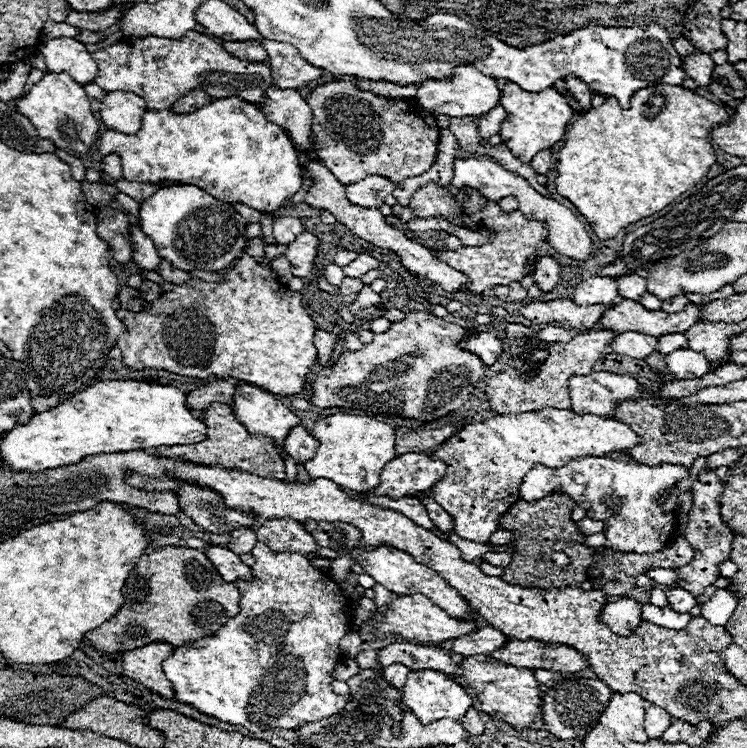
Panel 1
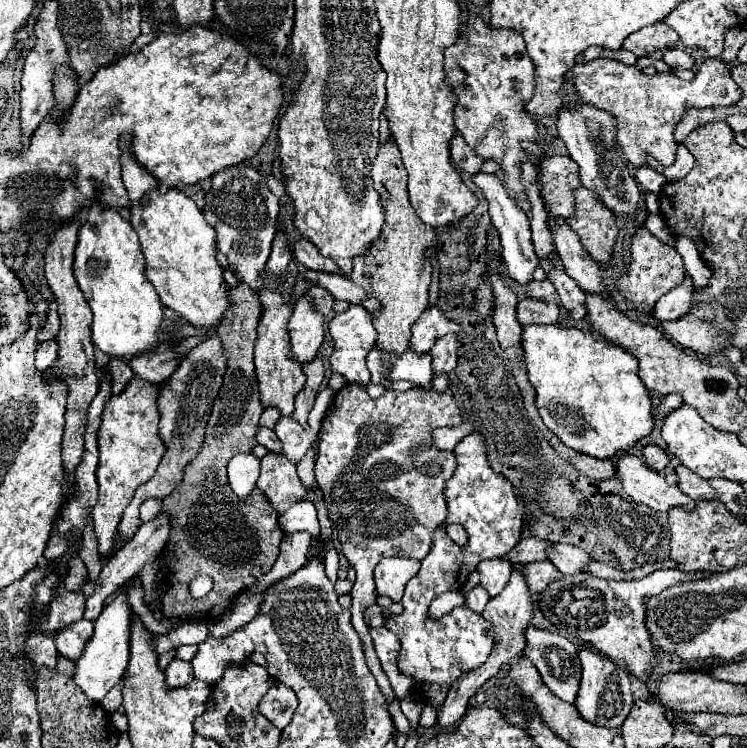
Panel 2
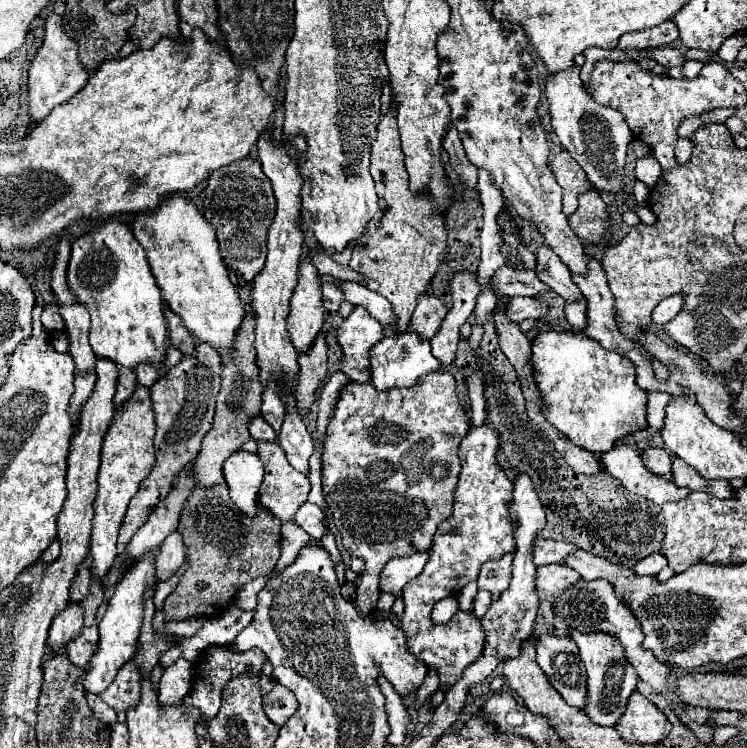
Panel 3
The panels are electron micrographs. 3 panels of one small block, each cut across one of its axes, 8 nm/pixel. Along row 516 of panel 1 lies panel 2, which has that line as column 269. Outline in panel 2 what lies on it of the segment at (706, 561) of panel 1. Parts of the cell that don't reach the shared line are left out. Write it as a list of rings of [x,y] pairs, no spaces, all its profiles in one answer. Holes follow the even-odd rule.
[[[274,682],[272,688],[262,696],[258,704],[258,712],[264,718],[268,718],[278,730],[282,730],[284,726],[290,724],[296,706],[298,706],[298,700],[294,690],[288,688],[286,684]]]

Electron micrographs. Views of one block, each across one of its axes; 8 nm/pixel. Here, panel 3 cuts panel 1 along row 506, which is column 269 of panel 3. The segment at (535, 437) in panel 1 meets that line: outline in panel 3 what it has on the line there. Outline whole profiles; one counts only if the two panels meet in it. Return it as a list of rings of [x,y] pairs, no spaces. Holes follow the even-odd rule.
[[[258,442],[258,458],[264,462],[264,480],[258,492],[258,502],[268,508],[274,516],[278,516],[282,522],[290,520],[296,510],[306,502],[306,496],[310,492],[310,480],[306,474],[296,472],[288,460],[284,450],[276,442]]]

